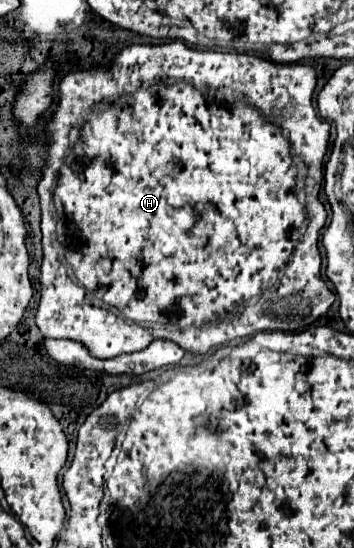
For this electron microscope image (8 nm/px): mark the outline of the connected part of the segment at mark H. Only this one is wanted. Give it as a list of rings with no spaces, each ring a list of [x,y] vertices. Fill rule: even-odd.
[[[180,40],[168,42],[168,44],[156,44],[156,46],[150,46],[150,44],[134,44],[134,46],[128,46],[128,48],[124,48],[124,50],[116,56],[114,66],[112,66],[110,72],[102,72],[102,70],[74,70],[74,72],[66,74],[64,80],[60,82],[60,104],[58,104],[58,108],[56,108],[52,120],[46,124],[48,132],[50,132],[50,158],[48,158],[46,168],[42,170],[44,176],[42,176],[40,184],[38,184],[38,194],[40,194],[40,204],[42,204],[42,246],[44,246],[44,262],[42,262],[42,276],[40,276],[40,282],[42,282],[42,298],[40,298],[40,306],[38,306],[38,314],[36,314],[36,324],[38,324],[40,332],[42,332],[46,338],[70,338],[70,340],[82,342],[82,344],[90,350],[90,354],[96,356],[96,358],[114,358],[114,356],[118,356],[118,354],[138,352],[138,350],[144,350],[144,348],[146,348],[152,340],[156,340],[156,338],[166,338],[166,340],[176,342],[178,346],[182,346],[182,348],[188,350],[188,352],[204,354],[204,352],[208,352],[210,348],[218,348],[218,346],[222,346],[222,344],[228,344],[228,342],[234,340],[234,338],[252,336],[252,334],[256,334],[256,332],[274,332],[274,330],[294,332],[294,330],[304,330],[304,328],[308,328],[312,322],[316,322],[320,316],[324,316],[324,314],[328,312],[328,308],[332,306],[332,302],[334,302],[334,292],[328,288],[328,284],[326,284],[326,282],[322,280],[322,276],[320,276],[318,236],[320,236],[320,230],[322,230],[322,226],[324,226],[324,222],[326,222],[326,210],[324,210],[324,206],[322,206],[320,200],[318,200],[318,192],[320,192],[322,178],[324,178],[324,174],[322,174],[322,162],[324,162],[324,152],[326,152],[326,148],[328,148],[330,124],[324,122],[324,120],[320,120],[320,118],[316,116],[314,108],[312,108],[312,92],[314,92],[314,86],[316,86],[316,74],[314,74],[314,70],[312,70],[310,66],[306,66],[306,64],[276,64],[276,62],[268,60],[266,56],[256,56],[256,54],[250,54],[250,52],[198,50],[198,48],[184,46],[184,42],[180,42]],[[288,140],[290,140],[292,150],[296,150],[296,154],[300,156],[300,160],[306,164],[306,176],[304,176],[304,190],[306,190],[304,208],[306,208],[306,210],[302,210],[302,204],[300,204],[298,198],[294,196],[296,174],[298,174],[298,170],[296,170],[296,164],[294,164],[294,160],[292,160],[292,150],[290,150],[290,146],[288,146]],[[56,210],[58,210],[58,216],[60,216],[60,222],[58,222],[58,238],[60,238],[60,242],[62,242],[64,248],[66,248],[66,264],[74,268],[76,282],[78,282],[80,286],[86,286],[86,292],[88,292],[88,296],[90,296],[94,302],[108,304],[108,306],[120,310],[122,316],[120,316],[120,314],[114,314],[114,310],[108,310],[108,308],[104,308],[104,306],[92,306],[92,302],[88,302],[88,298],[84,298],[84,290],[80,290],[80,286],[76,286],[76,282],[72,282],[72,280],[68,278],[68,270],[64,270],[64,262],[60,262],[60,258],[56,258]],[[304,220],[308,220],[308,228],[306,228],[306,234],[300,236],[300,234],[296,232],[296,228],[298,228]],[[230,314],[234,314],[232,320],[220,320],[220,318],[228,318]],[[154,322],[164,322],[164,324],[152,326]]]

